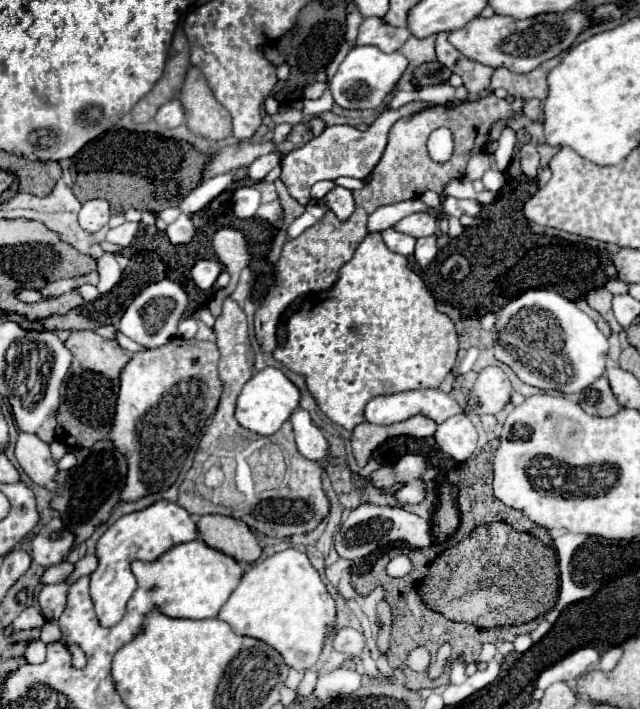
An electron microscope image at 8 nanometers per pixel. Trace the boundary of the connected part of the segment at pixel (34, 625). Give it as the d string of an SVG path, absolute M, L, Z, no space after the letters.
M27 607L11 625L7 625L3 629L3 633L9 637L9 635L19 633L23 629L41 629L43 625L45 625L45 617L35 607Z

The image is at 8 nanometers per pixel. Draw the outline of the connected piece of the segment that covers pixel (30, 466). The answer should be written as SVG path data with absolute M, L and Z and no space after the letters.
M19 433L15 443L15 459L23 467L23 471L31 477L33 483L43 485L51 491L57 489L55 483L57 463L49 453L49 445L45 445L39 437L33 437L29 433Z

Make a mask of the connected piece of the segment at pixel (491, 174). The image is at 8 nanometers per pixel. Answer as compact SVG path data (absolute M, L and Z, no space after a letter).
M489 169L489 171L483 175L481 181L483 181L485 189L489 189L489 191L499 191L499 189L505 185L503 173L499 173L499 171L495 171L495 169Z

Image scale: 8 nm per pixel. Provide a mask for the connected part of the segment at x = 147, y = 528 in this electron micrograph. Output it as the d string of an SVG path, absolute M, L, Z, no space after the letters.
M157 501L143 511L123 515L107 529L107 533L97 543L95 555L99 559L99 567L91 573L91 599L101 625L117 625L125 613L125 605L131 593L137 589L137 581L131 573L131 563L135 559L153 561L165 553L165 549L197 539L197 529L193 529L193 525L195 519L183 507L169 501Z

